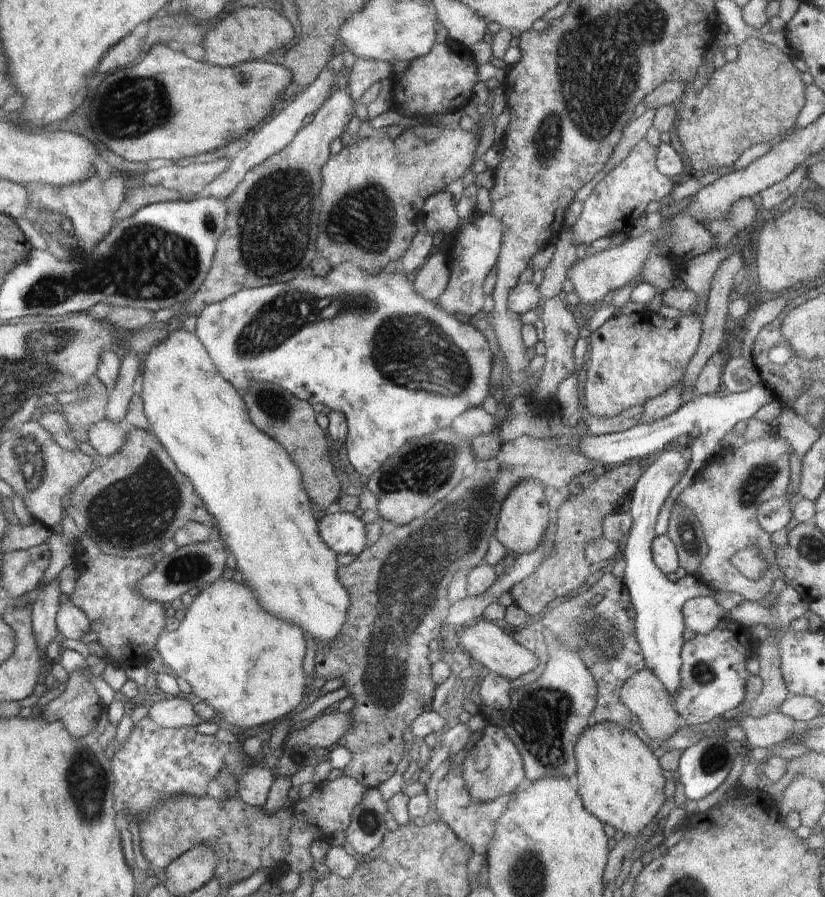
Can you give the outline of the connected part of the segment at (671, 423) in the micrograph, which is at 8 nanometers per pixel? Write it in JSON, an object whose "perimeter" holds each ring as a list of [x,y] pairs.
{"perimeter":[[[761,382],[752,385],[747,391],[741,393],[722,392],[716,395],[696,395],[693,400],[686,402],[684,406],[679,406],[676,412],[662,418],[662,420],[656,420],[652,424],[638,423],[628,430],[603,435],[592,434],[588,428],[577,430],[576,426],[566,426],[558,412],[553,411],[547,414],[550,434],[546,434],[543,439],[552,440],[558,446],[576,446],[582,456],[594,460],[596,464],[614,464],[616,466],[628,462],[628,460],[648,460],[657,449],[664,450],[669,445],[674,444],[678,436],[682,436],[682,434],[688,435],[694,428],[699,426],[700,435],[697,439],[692,439],[692,456],[690,456],[687,474],[670,490],[670,494],[665,500],[655,523],[655,534],[666,535],[672,505],[678,499],[678,496],[682,494],[682,490],[686,490],[686,488],[690,488],[694,484],[700,470],[706,468],[706,464],[712,460],[712,456],[722,450],[723,446],[720,445],[722,439],[732,430],[743,427],[746,420],[753,417],[760,407],[773,400],[776,400],[775,394],[772,394],[772,390],[768,390]]]}

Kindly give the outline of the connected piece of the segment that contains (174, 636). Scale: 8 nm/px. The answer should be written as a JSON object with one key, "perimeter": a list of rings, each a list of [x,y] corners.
{"perimeter":[[[216,580],[208,588],[200,591],[193,602],[182,613],[179,628],[168,631],[164,628],[156,640],[156,650],[163,664],[172,668],[180,678],[184,678],[192,688],[191,698],[194,701],[205,701],[220,714],[226,722],[238,728],[261,726],[270,728],[275,720],[284,719],[302,702],[305,693],[312,683],[302,668],[306,654],[306,640],[300,628],[284,624],[272,614],[264,612],[254,592],[230,580]]]}

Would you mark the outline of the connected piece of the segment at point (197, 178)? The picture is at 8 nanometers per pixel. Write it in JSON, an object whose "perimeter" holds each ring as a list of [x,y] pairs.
{"perimeter":[[[223,157],[209,163],[176,166],[166,164],[158,170],[143,170],[146,184],[160,185],[168,190],[179,192],[184,198],[205,194],[206,188],[218,174],[222,174],[232,159]]]}

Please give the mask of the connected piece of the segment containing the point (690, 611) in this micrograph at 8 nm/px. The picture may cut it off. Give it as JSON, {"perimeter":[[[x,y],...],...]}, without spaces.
{"perimeter":[[[712,596],[692,598],[682,608],[684,622],[688,630],[695,634],[708,634],[716,625],[726,618],[726,611],[713,599]]]}

